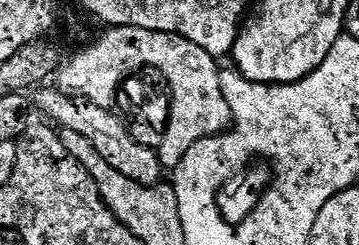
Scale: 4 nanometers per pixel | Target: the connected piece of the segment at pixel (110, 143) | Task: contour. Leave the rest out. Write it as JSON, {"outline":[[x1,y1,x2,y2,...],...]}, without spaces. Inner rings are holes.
{"outline":[[44,85,35,92,34,107,40,111,57,128,82,133,86,141,90,141,99,152,107,157,107,164,117,169,135,183,143,187,157,186,161,182,161,175,164,174,160,166,160,156,155,148,139,145,130,137,127,124,118,119,108,107,102,107,86,99,75,98,72,95,61,91,56,85]]}

